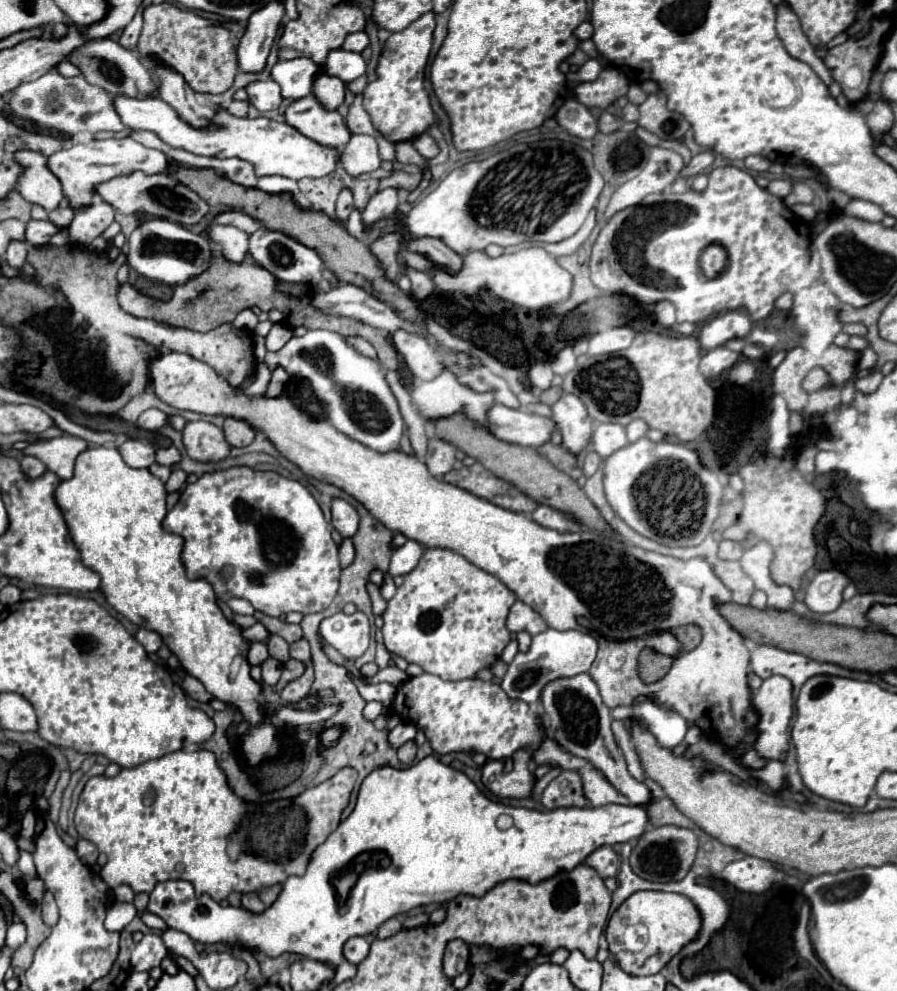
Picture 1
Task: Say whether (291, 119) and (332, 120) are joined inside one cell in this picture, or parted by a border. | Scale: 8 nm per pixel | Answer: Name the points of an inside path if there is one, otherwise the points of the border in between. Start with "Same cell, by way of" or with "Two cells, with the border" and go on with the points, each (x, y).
Same cell, by way of (318, 116)

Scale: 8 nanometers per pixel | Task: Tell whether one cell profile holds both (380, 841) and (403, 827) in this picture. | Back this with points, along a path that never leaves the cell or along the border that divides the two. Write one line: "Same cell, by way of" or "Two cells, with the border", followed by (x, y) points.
Same cell, by way of (391, 834)

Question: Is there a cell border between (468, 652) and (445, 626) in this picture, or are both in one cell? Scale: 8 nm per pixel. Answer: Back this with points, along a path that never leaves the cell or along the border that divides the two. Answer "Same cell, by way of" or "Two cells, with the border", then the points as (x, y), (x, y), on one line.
Same cell, by way of (469, 643), (449, 642)

